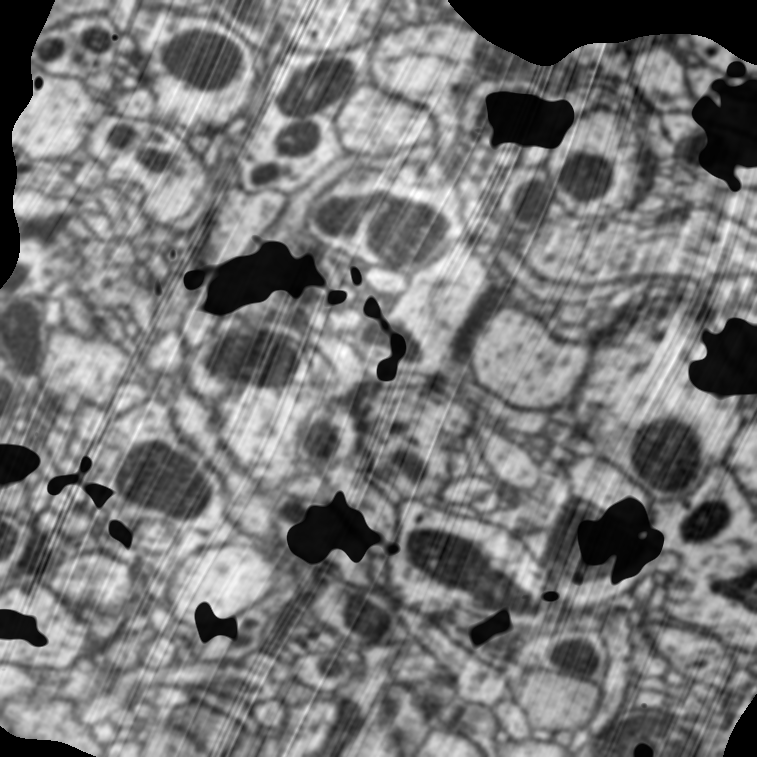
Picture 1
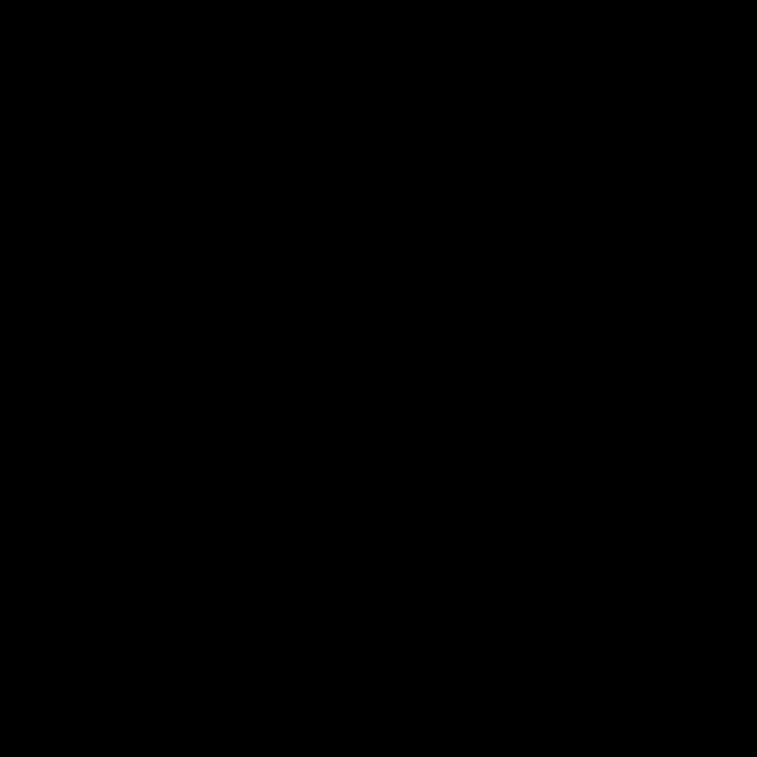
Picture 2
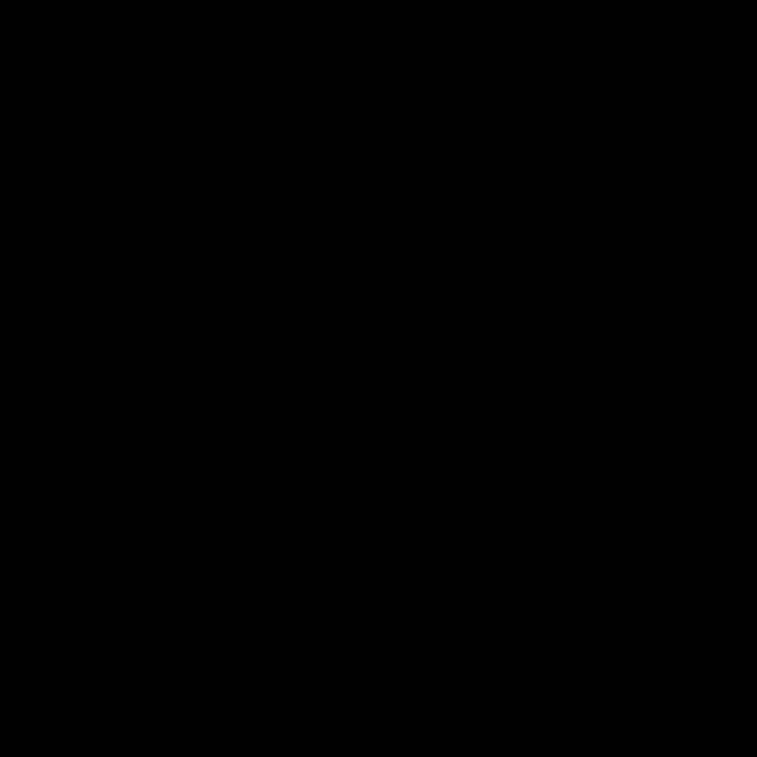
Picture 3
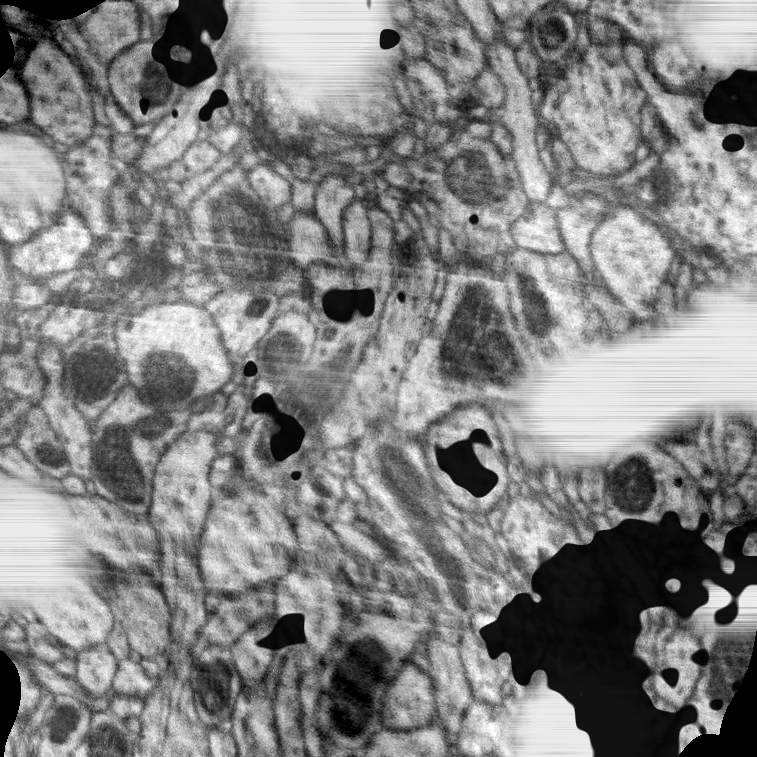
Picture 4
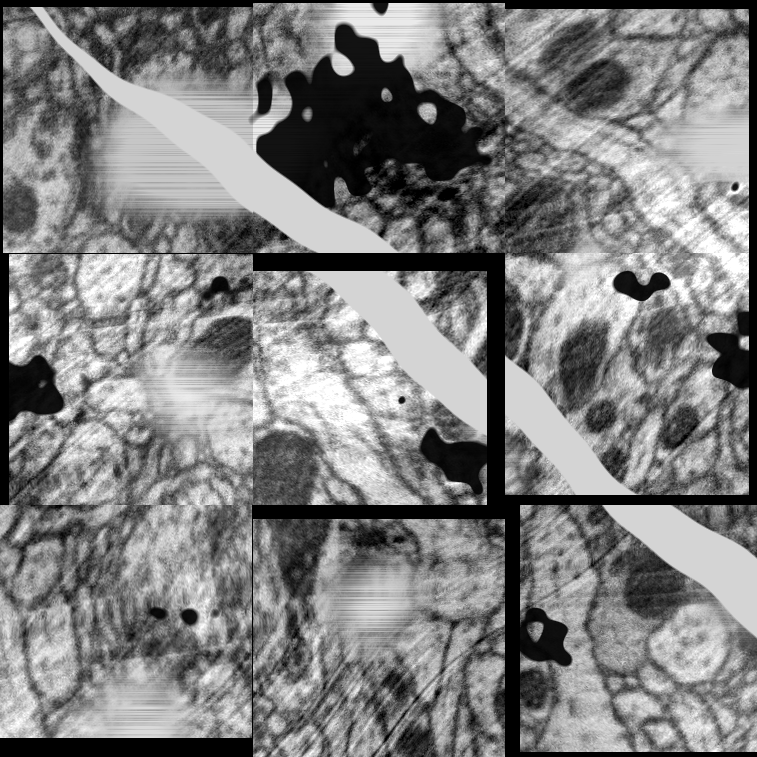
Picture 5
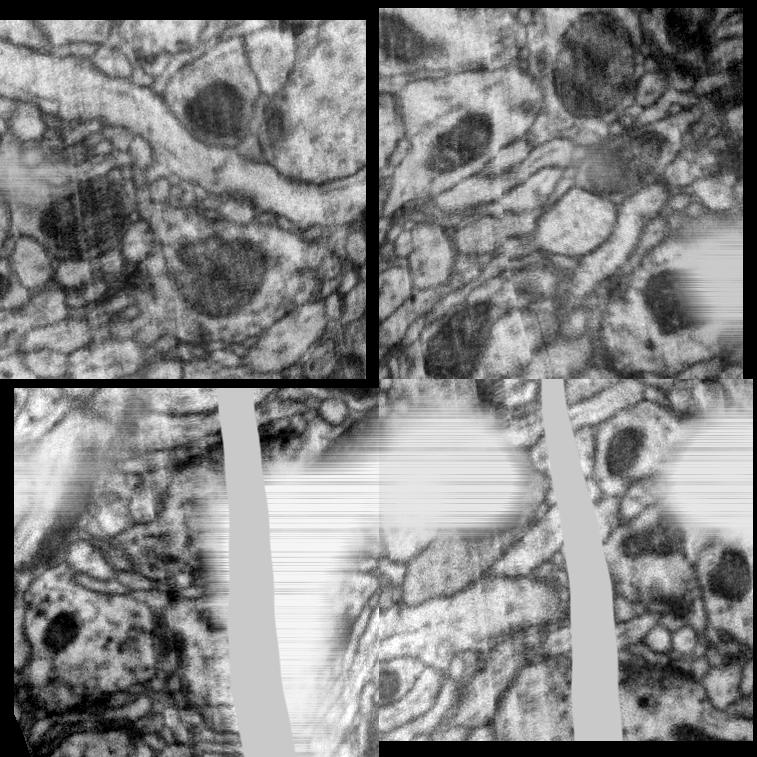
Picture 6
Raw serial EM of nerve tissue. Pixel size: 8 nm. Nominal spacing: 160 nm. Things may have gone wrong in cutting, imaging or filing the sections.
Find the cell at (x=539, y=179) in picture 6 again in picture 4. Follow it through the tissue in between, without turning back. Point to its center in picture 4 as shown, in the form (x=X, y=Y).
(x=536, y=230)

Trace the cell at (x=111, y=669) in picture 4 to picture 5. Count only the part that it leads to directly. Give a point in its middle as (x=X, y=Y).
(x=694, y=720)

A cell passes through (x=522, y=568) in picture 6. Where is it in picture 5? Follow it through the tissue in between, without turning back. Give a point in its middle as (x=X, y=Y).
(x=640, y=456)

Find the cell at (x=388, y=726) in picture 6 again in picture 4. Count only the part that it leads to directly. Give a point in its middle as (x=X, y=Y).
(x=252, y=656)

